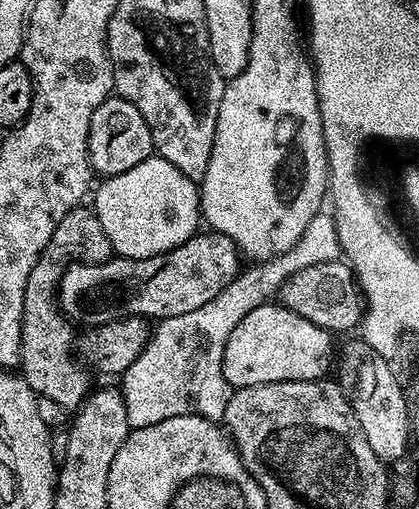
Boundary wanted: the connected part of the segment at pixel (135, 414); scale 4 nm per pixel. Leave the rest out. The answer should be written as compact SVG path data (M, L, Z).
M321 210L310 220L302 232L302 238L290 250L249 265L249 269L243 269L231 284L217 297L206 302L205 306L159 321L142 354L120 378L129 429L145 429L166 418L189 415L221 421L234 391L224 372L226 342L234 332L234 327L250 311L273 299L294 274L319 262L337 260L340 255L335 217Z

